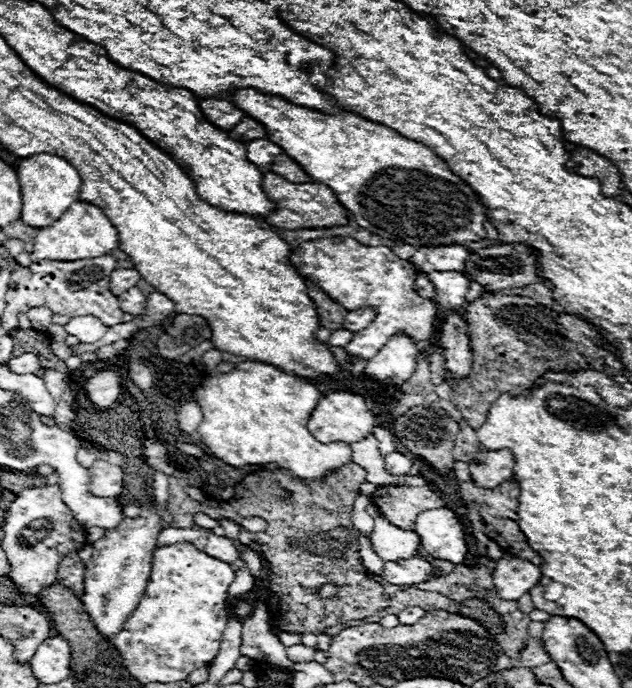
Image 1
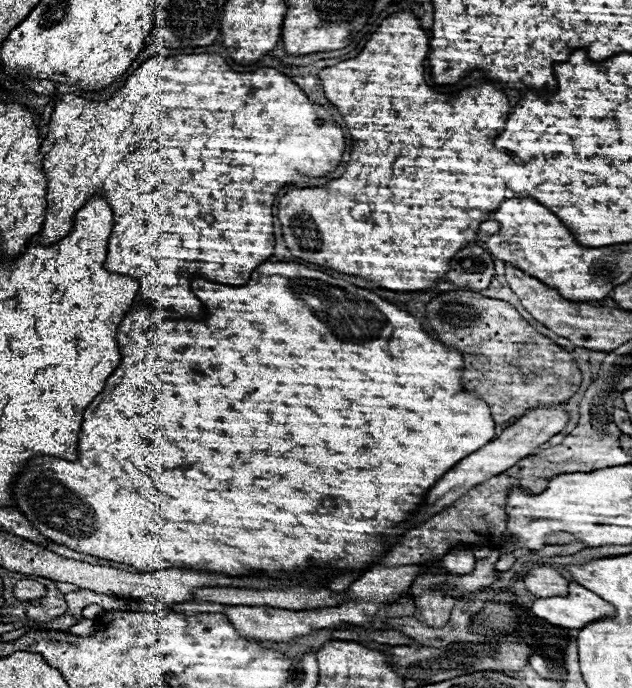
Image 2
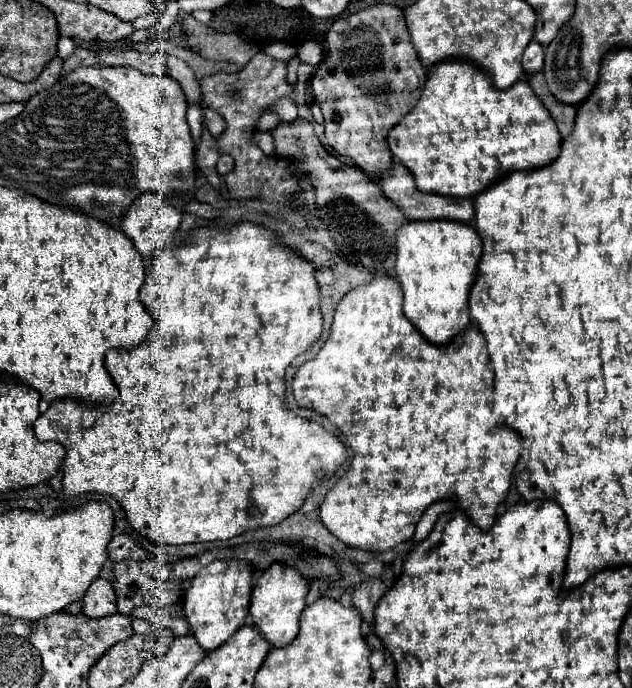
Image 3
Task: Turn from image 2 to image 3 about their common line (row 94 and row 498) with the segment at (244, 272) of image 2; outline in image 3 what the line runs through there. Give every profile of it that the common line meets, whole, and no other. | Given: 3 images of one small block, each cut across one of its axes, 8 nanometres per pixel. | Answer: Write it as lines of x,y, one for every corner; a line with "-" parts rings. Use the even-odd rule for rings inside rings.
242,222
230,230
222,228
198,228
192,230
192,240
184,246
170,246
156,252
148,272
146,282
140,290
140,302
146,306
150,316
154,318
154,326
150,334
132,350
106,350
104,362
106,370
112,374
112,380
118,386
118,400
112,404
104,404
100,408
84,408
80,402
72,400
56,400
48,406
48,410
36,420
34,432
38,440
54,440
66,448
64,456
64,476
62,476
62,498
70,502
72,498
98,492
112,496
124,510
128,524
142,536
158,542
160,546
180,546
194,542
214,542
214,540
230,540
246,530
274,526
300,510
302,502
310,494
312,486
324,478
330,478
342,460
348,460
348,452
344,444
322,426
292,414
284,404
284,372
294,358
310,350
322,334
322,312
320,312
320,288
314,278
314,268
310,262
298,258
290,248
280,246
278,238
256,224

